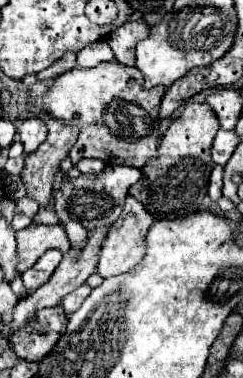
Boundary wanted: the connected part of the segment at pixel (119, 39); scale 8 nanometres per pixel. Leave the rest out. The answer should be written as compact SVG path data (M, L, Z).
M142 19L138 21L128 21L122 27L118 27L116 31L112 31L106 41L114 51L116 61L120 61L122 65L134 65L134 51L136 45L146 39L146 35L150 33L150 25L142 23Z

